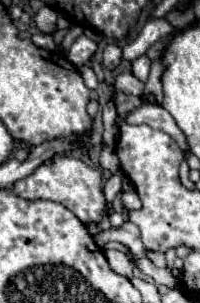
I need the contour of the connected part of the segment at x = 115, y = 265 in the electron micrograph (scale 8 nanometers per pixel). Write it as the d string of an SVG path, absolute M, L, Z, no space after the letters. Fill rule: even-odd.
M105 251L105 257L115 273L125 275L129 279L133 277L133 261L123 251Z

